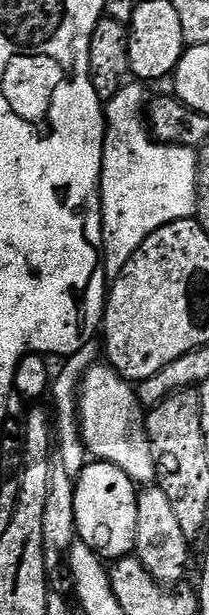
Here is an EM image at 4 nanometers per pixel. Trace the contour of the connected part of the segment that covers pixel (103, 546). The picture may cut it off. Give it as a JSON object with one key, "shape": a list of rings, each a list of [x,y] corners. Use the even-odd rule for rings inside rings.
{"shape":[[[100,461],[86,462],[83,473],[75,482],[77,539],[92,547],[105,561],[132,556],[135,551],[138,484],[133,483],[123,469]]]}

